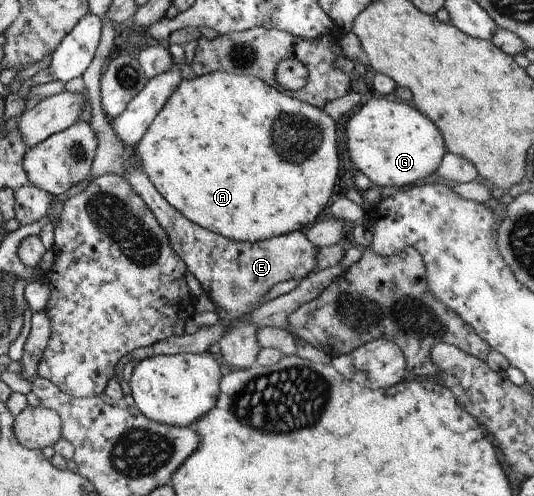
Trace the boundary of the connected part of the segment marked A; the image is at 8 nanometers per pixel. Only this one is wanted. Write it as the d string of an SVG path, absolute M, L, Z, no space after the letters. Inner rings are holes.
M214 71L190 80L183 78L179 82L162 110L154 118L154 122L150 124L144 136L134 148L134 152L138 154L141 168L149 176L152 184L189 221L233 241L255 243L302 230L308 224L315 222L324 209L328 209L328 202L334 194L334 186L336 186L336 178L338 178L338 170L340 170L336 123L322 107L315 107L306 101L301 101L294 94L266 84L258 77L248 74Z

